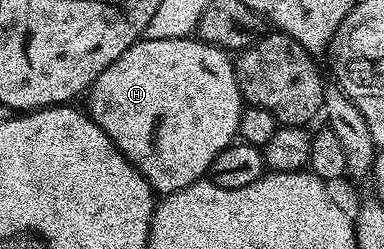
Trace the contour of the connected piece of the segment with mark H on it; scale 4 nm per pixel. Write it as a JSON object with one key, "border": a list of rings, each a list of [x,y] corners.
{"border":[[[188,37],[136,40],[121,58],[101,70],[86,93],[86,100],[85,111],[92,122],[105,130],[117,150],[121,150],[123,157],[159,194],[185,190],[185,186],[197,183],[210,173],[213,158],[236,143],[245,107],[237,86],[234,59],[217,44]]]}

